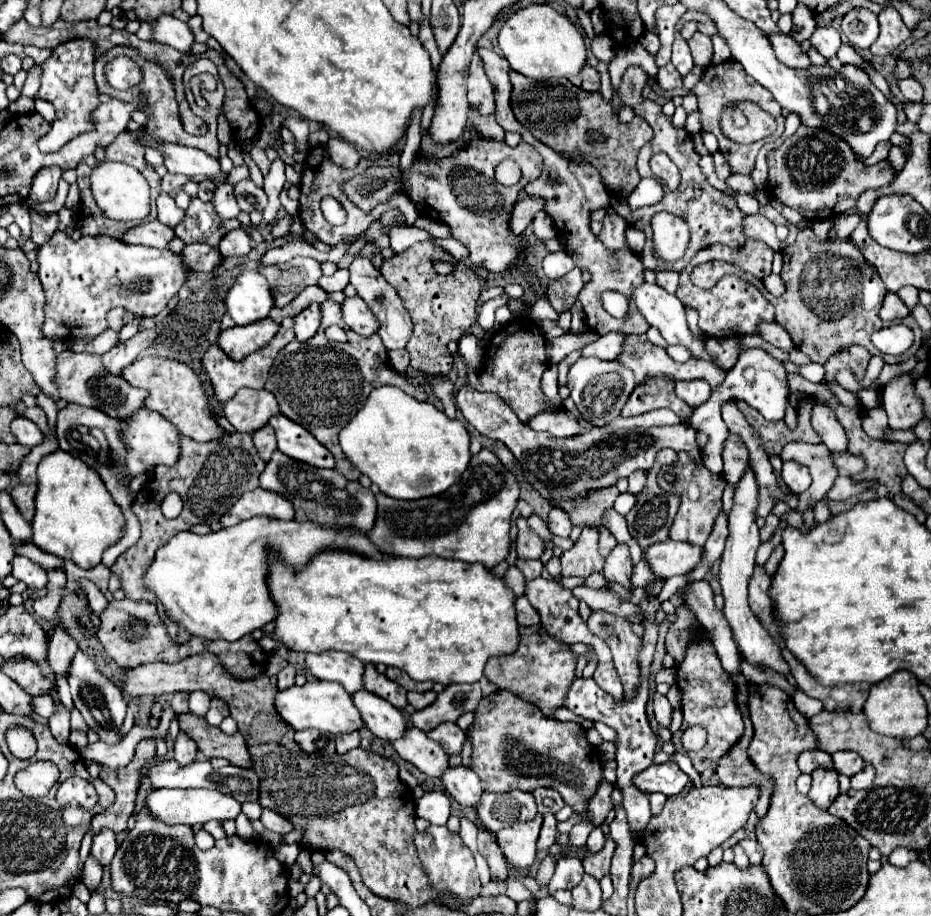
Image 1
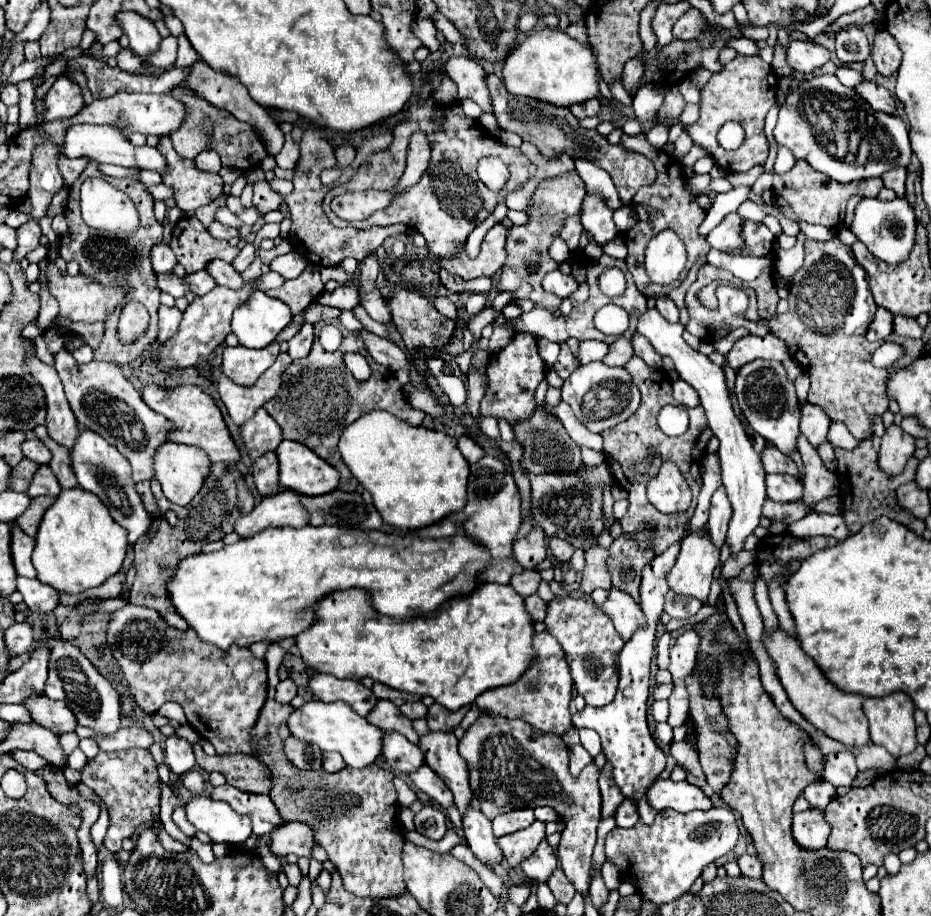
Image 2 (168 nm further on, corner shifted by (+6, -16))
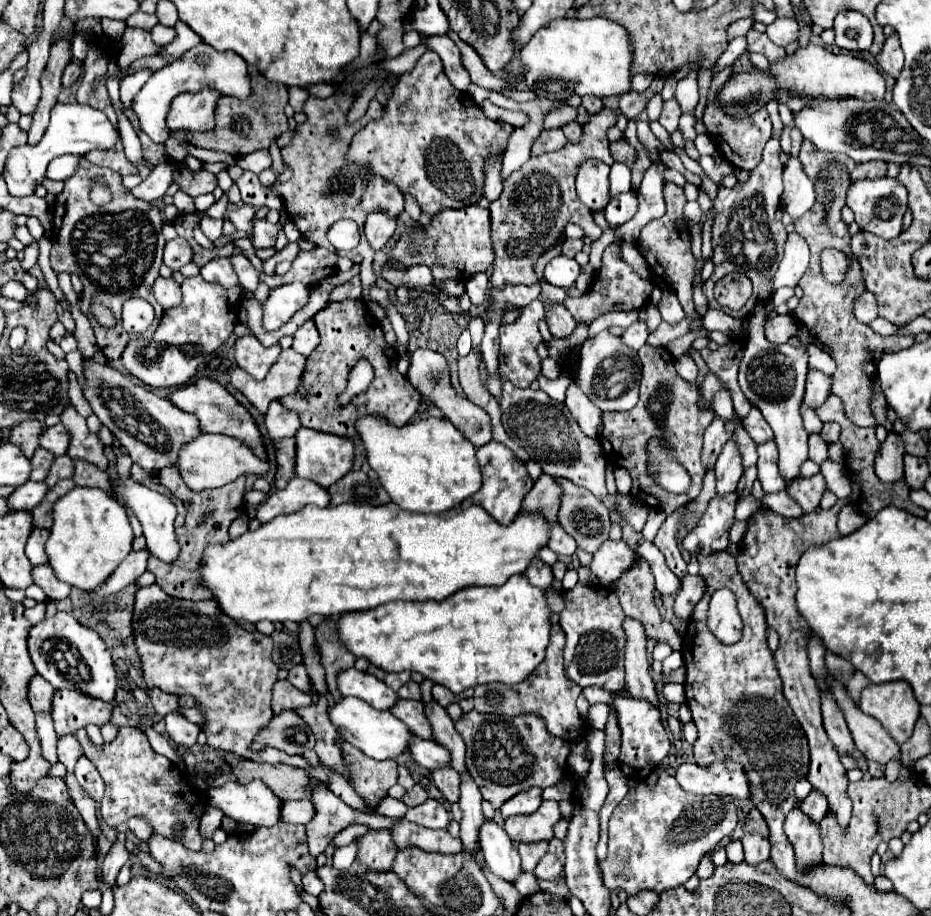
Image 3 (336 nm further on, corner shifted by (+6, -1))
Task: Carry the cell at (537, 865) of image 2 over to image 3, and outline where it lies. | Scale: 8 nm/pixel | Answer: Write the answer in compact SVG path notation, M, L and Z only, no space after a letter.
M541 841L541 843L519 843L517 849L521 855L523 871L533 871L535 865L539 863L539 859L547 853L547 843L545 841Z

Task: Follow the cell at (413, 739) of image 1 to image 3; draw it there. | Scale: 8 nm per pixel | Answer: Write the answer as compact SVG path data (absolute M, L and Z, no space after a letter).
M437 769L431 773L437 789L443 793L443 797L449 803L459 803L459 785L461 785L461 775L455 769Z

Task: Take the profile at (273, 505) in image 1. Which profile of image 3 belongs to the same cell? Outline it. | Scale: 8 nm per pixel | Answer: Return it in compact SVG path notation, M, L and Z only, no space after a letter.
M295 477L289 481L289 485L283 491L271 493L265 503L259 505L257 509L257 519L261 523L269 523L277 515L287 515L295 513L297 509L303 509L305 505L317 505L317 507L327 507L331 503L329 491L315 481L305 481L301 477Z

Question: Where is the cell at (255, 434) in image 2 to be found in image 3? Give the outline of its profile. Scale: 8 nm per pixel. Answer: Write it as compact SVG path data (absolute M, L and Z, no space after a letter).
M273 401L265 415L265 425L267 425L269 437L277 441L285 437L295 437L297 429L301 427L301 421L299 421L299 415L291 409L285 409L281 401Z

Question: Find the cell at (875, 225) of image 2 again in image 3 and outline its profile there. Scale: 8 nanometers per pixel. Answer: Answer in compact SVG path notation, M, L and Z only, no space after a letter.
M865 179L849 185L847 191L847 207L855 213L855 221L863 231L869 231L881 239L895 239L901 233L903 215L907 211L907 189L897 179Z

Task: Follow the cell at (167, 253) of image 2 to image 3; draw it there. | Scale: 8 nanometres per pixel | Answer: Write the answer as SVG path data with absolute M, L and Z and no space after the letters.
M177 237L177 239L173 239L173 241L169 241L165 245L165 257L163 257L163 261L173 271L179 271L183 265L193 261L193 249L191 249L191 245L185 239Z

